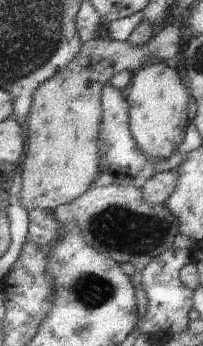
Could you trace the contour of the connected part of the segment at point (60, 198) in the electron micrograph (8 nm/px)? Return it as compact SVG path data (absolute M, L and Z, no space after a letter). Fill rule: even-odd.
M183 18L169 20L161 31L154 35L154 39L145 46L133 46L129 41L104 40L96 37L81 46L79 55L73 59L69 67L57 73L53 79L45 81L33 93L32 111L27 117L26 130L28 145L26 158L21 169L17 171L17 178L22 182L21 200L25 209L44 209L55 211L60 205L71 204L87 193L94 185L95 179L101 174L101 122L103 117L102 92L104 85L109 85L111 77L121 71L137 72L143 63L151 57L163 62L172 59L179 51L181 41L181 27Z

